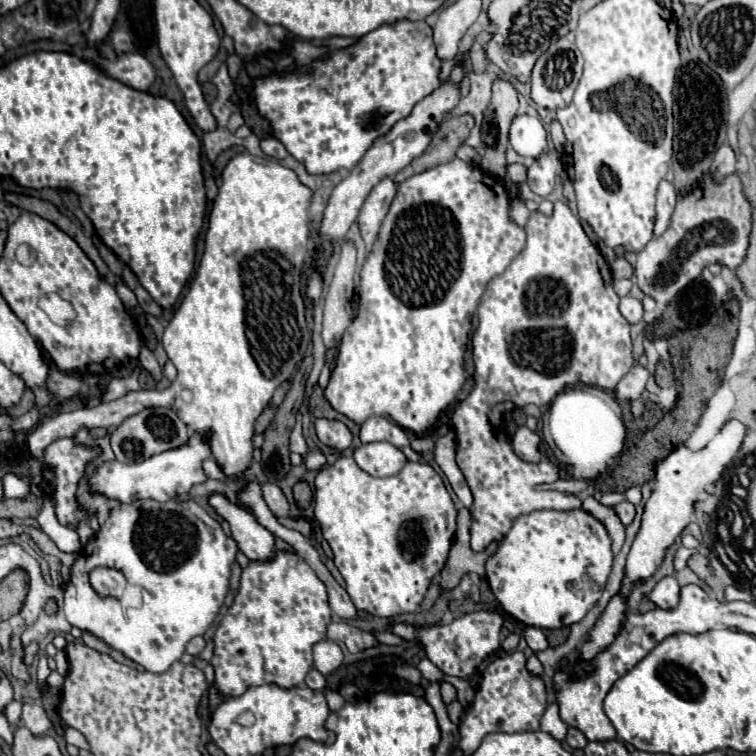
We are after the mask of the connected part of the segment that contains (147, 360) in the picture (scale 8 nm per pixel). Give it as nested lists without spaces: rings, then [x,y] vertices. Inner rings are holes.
[[[143,344],[141,346],[141,354],[139,354],[139,362],[141,362],[141,366],[153,376],[153,380],[155,382],[159,382],[161,380],[161,368],[159,368],[159,364],[157,364],[157,360],[155,360],[155,356],[153,356],[153,352]]]

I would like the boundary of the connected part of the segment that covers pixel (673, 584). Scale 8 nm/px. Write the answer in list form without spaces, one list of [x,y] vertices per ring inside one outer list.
[[[665,576],[661,578],[655,588],[649,592],[649,598],[659,606],[659,608],[675,608],[679,602],[679,584],[675,576]]]

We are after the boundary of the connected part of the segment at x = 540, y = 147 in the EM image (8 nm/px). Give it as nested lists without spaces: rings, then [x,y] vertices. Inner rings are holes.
[[[529,114],[515,116],[509,132],[511,146],[525,158],[539,158],[547,148],[547,132],[539,118]]]

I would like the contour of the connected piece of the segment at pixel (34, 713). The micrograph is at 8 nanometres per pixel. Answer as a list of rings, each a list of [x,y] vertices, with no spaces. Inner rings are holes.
[[[31,702],[31,704],[23,704],[23,724],[35,734],[41,736],[51,728],[51,722],[43,710],[43,706],[39,702]]]

